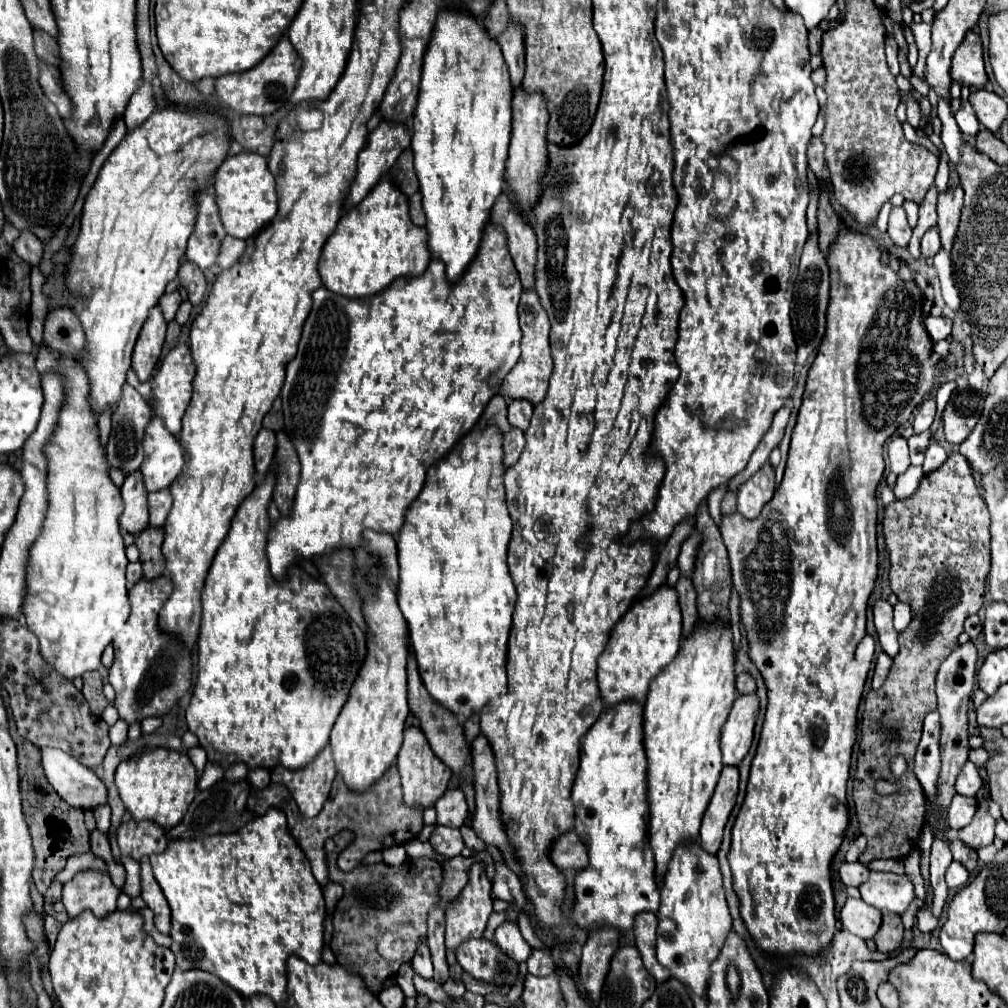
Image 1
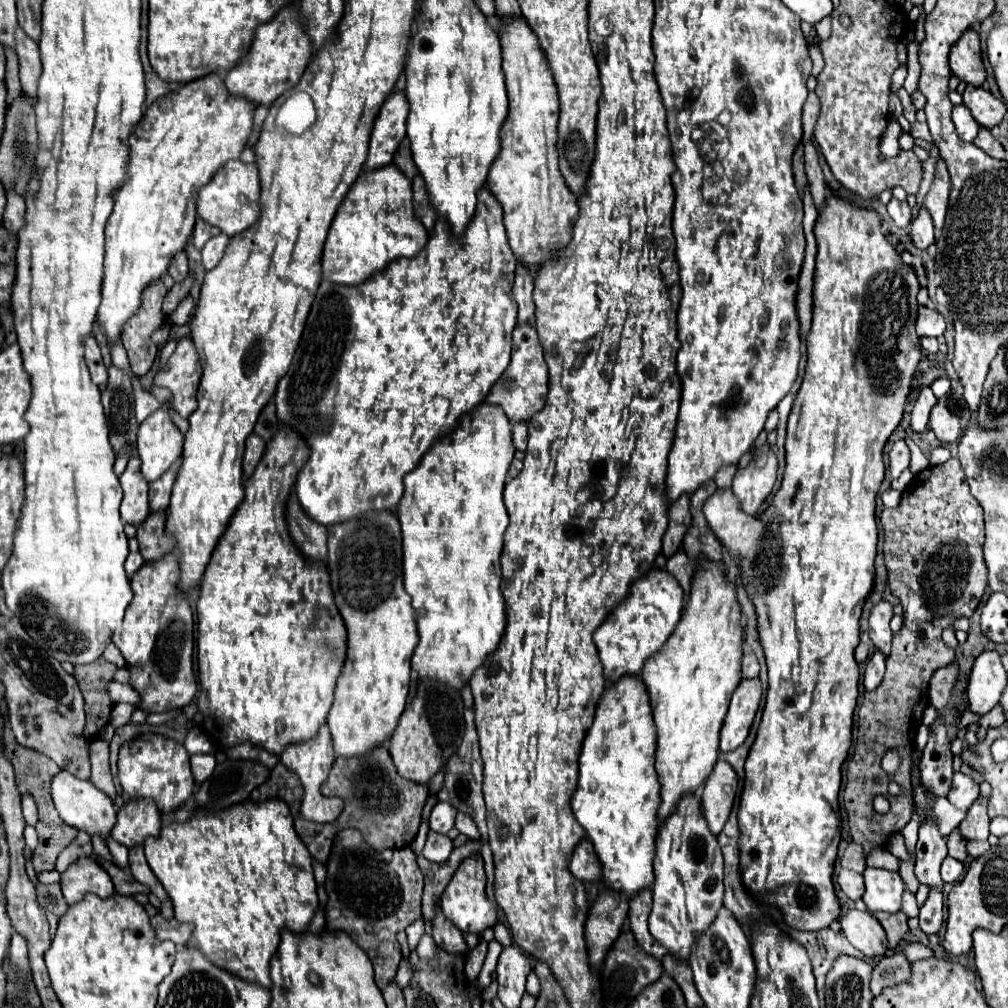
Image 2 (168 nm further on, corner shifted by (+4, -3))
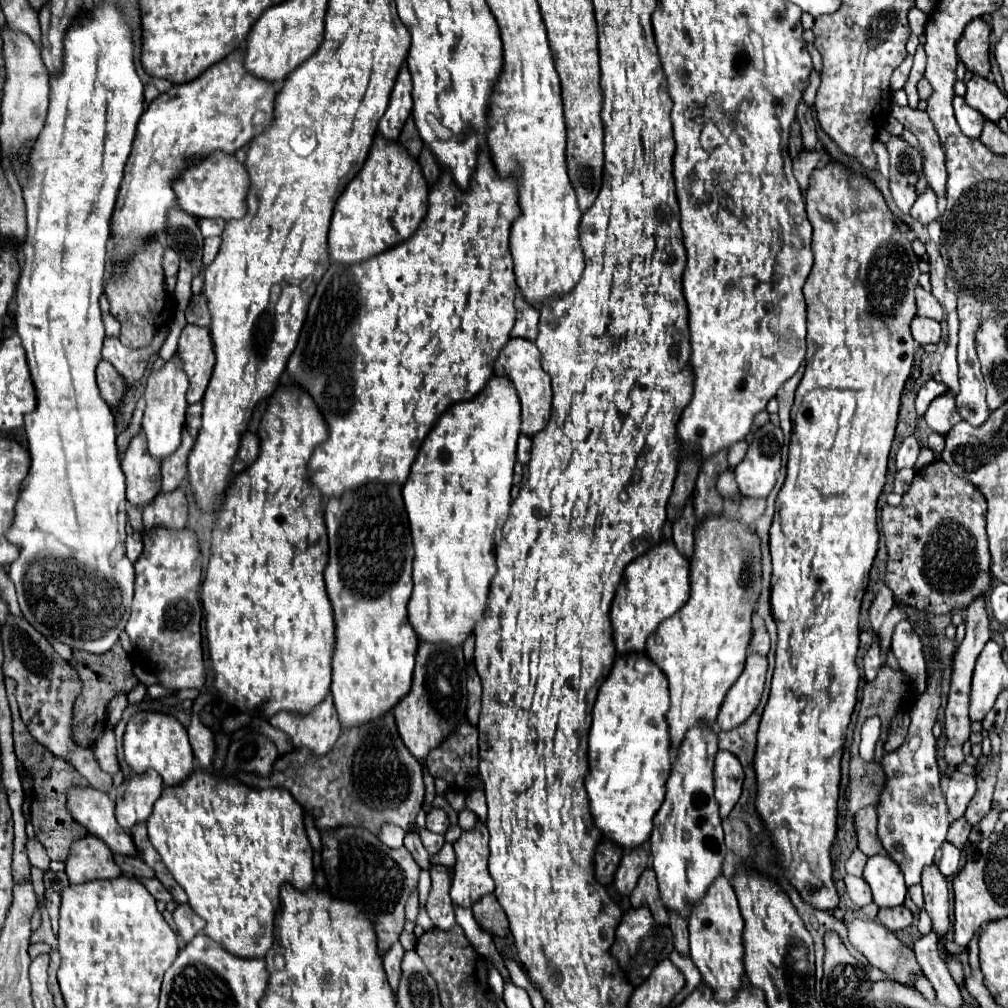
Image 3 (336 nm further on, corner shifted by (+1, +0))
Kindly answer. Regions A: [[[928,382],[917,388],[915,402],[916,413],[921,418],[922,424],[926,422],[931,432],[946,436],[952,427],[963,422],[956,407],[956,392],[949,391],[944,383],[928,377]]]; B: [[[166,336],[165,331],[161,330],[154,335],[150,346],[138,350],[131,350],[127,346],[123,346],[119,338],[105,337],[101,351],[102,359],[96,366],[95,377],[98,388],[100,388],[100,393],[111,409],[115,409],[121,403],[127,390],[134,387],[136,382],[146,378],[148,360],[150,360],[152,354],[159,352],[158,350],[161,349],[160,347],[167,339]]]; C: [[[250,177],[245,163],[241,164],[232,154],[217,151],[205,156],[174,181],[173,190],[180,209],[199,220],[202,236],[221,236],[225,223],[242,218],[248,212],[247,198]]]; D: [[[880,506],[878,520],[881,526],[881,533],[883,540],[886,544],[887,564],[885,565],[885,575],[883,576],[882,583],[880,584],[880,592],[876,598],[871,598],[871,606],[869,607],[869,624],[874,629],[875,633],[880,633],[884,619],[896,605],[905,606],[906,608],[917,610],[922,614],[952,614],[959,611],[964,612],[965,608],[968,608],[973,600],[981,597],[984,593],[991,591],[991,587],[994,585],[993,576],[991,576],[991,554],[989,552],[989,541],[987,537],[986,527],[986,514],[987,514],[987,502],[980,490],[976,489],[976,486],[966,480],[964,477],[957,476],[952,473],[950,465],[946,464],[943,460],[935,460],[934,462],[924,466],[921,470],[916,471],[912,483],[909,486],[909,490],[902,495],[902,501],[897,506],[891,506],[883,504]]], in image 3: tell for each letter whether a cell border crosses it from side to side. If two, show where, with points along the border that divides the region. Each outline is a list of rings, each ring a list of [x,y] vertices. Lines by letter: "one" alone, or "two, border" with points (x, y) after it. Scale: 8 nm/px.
A: two, border (948, 391), (946, 390), (938, 395), (929, 404), (921, 419)
B: two, border (102, 359), (105, 359), (120, 374), (125, 383), (126, 390)
C: two, border (199, 220), (201, 218), (221, 218), (225, 222)
D: two, border (881, 584), (884, 584), (893, 593), (893, 598), (897, 604)

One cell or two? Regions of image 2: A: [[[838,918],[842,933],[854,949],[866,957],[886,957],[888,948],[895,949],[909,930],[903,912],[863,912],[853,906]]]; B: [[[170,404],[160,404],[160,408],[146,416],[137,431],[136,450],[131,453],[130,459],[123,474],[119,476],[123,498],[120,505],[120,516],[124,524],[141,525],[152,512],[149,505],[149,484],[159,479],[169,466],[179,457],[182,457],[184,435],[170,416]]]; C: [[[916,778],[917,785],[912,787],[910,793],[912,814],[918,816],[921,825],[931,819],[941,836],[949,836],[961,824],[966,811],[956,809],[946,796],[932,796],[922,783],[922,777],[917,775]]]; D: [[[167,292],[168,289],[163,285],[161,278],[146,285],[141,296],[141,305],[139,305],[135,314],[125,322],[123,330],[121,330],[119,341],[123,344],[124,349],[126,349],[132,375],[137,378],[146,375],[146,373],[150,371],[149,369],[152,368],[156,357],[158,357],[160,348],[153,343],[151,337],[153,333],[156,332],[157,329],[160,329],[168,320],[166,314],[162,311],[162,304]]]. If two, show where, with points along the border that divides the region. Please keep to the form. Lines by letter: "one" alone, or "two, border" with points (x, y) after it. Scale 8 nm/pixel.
A: two, border (873, 914), (886, 935), (888, 947)
B: two, border (135, 452), (141, 461), (141, 474), (150, 483)
C: one
D: one

